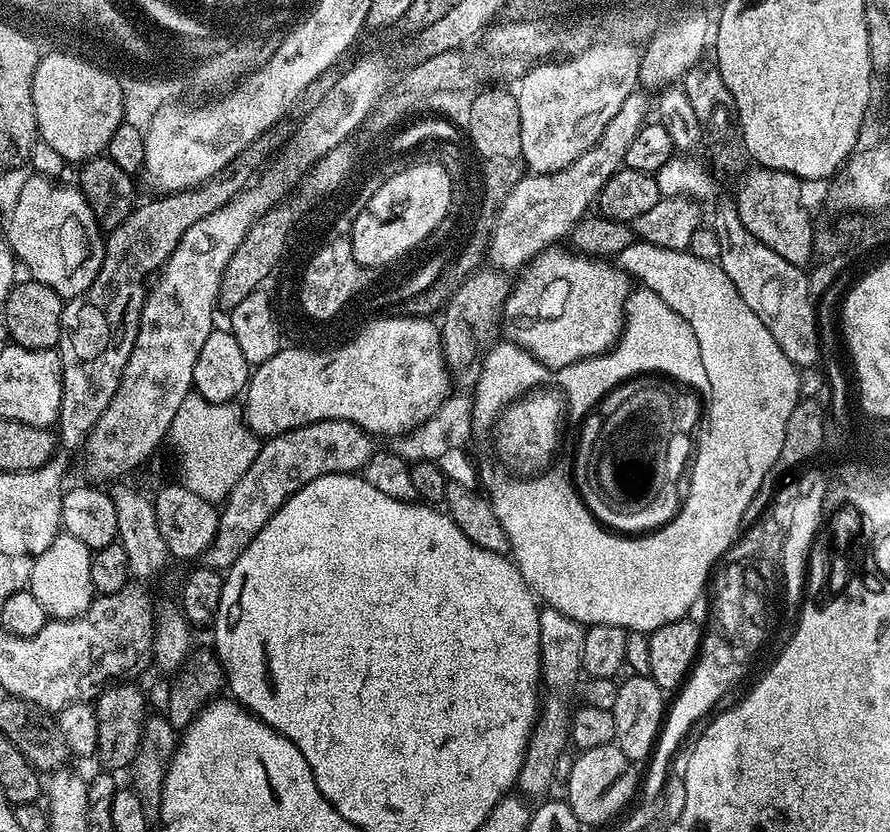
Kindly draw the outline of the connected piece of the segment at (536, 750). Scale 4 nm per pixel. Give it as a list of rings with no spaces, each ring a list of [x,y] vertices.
[[[549,606],[540,610],[540,678],[548,693],[543,693],[538,708],[536,723],[528,739],[528,748],[524,752],[524,761],[520,767],[518,788],[521,793],[536,794],[544,792],[554,784],[554,762],[569,747],[570,708],[567,708],[568,695],[576,688],[582,677],[582,646],[584,645],[585,625],[577,620],[566,618],[557,608]]]

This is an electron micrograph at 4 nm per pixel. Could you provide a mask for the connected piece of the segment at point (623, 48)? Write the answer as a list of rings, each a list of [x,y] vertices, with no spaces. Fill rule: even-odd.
[[[601,39],[599,44],[592,44],[589,48],[581,50],[577,56],[572,56],[569,60],[560,60],[557,64],[554,62],[540,62],[535,66],[529,67],[528,73],[520,80],[520,88],[516,92],[516,101],[518,102],[518,114],[523,117],[523,132],[522,135],[522,152],[521,157],[523,162],[529,164],[533,173],[549,173],[562,170],[566,166],[570,166],[576,158],[578,158],[584,151],[590,150],[600,140],[600,135],[606,126],[609,125],[610,120],[614,114],[622,107],[622,102],[630,96],[631,92],[638,88],[640,84],[640,63],[636,61],[634,54],[634,46],[628,46],[625,43],[609,43],[606,39]]]

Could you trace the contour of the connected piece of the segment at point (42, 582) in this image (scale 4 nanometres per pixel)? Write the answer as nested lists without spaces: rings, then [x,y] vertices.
[[[61,531],[60,535],[46,546],[46,551],[35,562],[30,581],[30,591],[42,610],[53,620],[69,620],[81,616],[91,606],[94,599],[94,589],[90,578],[93,549],[87,548],[78,538],[69,532]]]

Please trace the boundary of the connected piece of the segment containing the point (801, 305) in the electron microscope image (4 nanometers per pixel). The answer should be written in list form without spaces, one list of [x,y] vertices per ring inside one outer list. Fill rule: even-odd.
[[[735,203],[722,205],[715,212],[710,224],[718,234],[718,242],[721,243],[718,261],[720,268],[734,282],[742,300],[773,335],[778,348],[797,368],[804,369],[815,363],[817,365],[821,344],[817,309],[814,300],[810,298],[806,276],[808,274],[758,241],[758,238],[742,225]]]

